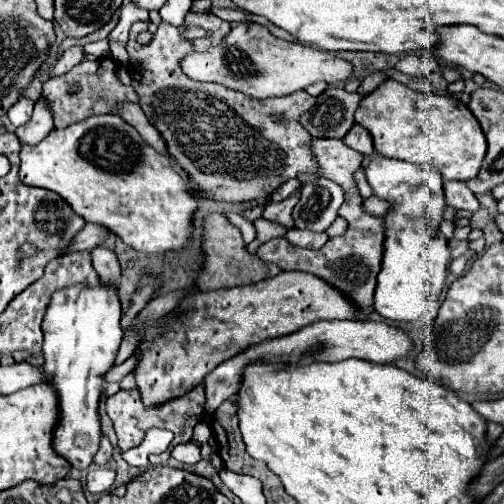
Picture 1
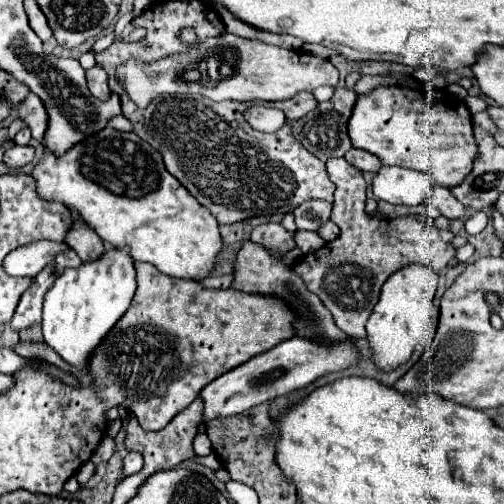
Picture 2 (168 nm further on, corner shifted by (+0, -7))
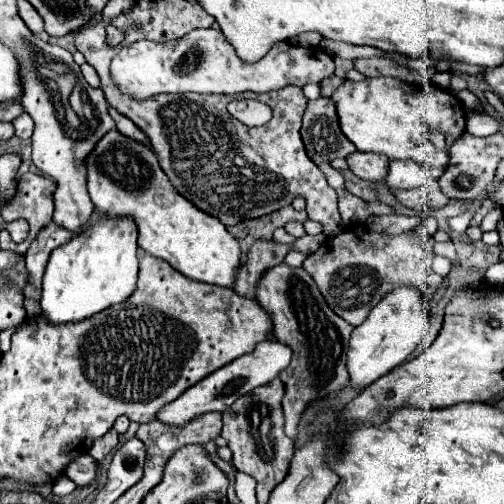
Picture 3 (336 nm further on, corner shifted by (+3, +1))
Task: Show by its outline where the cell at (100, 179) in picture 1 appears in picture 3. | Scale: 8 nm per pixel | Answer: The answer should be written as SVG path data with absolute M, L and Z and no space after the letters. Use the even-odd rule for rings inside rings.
M114 128L98 140L84 164L94 208L102 216L132 218L138 226L138 246L144 252L166 260L174 270L192 280L232 286L236 268L240 266L236 238L218 218L208 216L176 192L148 144L132 140Z

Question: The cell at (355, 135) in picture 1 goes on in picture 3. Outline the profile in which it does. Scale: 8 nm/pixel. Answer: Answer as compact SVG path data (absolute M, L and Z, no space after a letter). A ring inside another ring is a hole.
M352 152L350 156L346 156L348 168L364 178L364 180L376 180L376 182L384 182L384 176L388 172L388 158L384 154L372 154L372 152Z

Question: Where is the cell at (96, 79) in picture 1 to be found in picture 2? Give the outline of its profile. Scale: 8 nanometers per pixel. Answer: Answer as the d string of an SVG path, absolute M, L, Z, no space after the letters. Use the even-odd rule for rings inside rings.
M29 94L19 106L19 118L29 126L33 138L41 142L47 130L47 112L43 108L43 102L37 96Z

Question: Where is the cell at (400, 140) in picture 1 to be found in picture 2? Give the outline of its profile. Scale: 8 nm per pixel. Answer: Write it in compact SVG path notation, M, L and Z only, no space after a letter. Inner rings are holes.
M377 86L357 96L347 130L353 146L375 154L383 166L421 170L445 188L457 186L471 172L477 154L471 112L445 90L429 96L405 86Z

